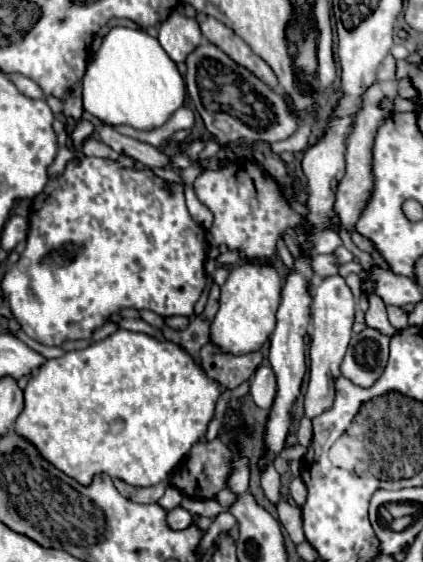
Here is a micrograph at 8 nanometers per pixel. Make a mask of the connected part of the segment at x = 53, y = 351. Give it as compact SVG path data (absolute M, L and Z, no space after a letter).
M19 330L16 332L16 336L21 339L23 342L25 342L29 347L31 347L36 352L40 353L42 356L44 356L47 360L53 359L53 358L59 358L62 355L65 354L65 351L62 350L61 347L58 346L45 346L31 338L29 338L25 333L23 333L22 330Z

